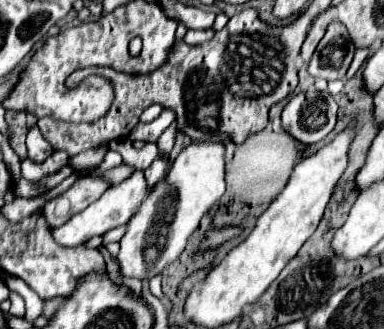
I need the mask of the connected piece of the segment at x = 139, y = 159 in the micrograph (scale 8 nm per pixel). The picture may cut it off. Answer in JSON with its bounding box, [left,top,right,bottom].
[109,138,157,170]

